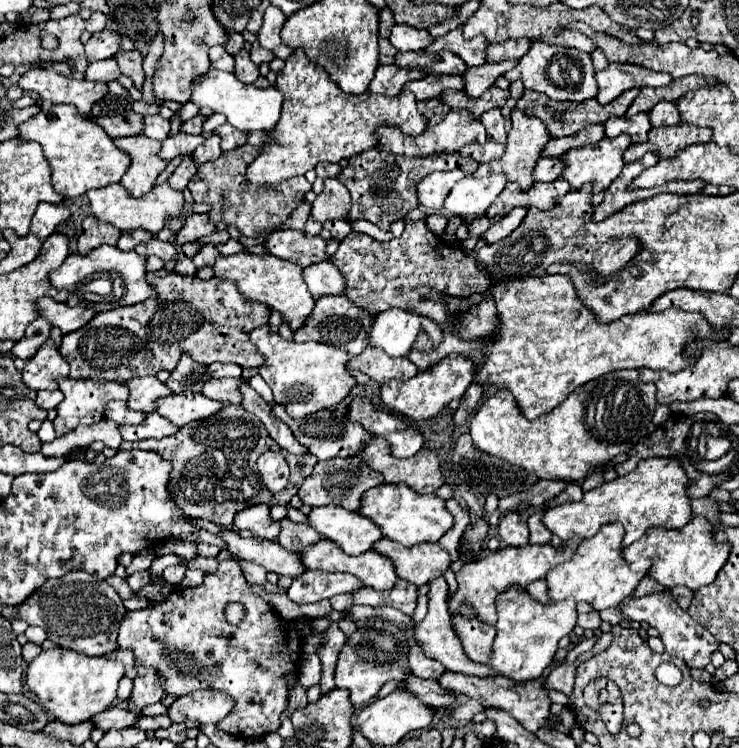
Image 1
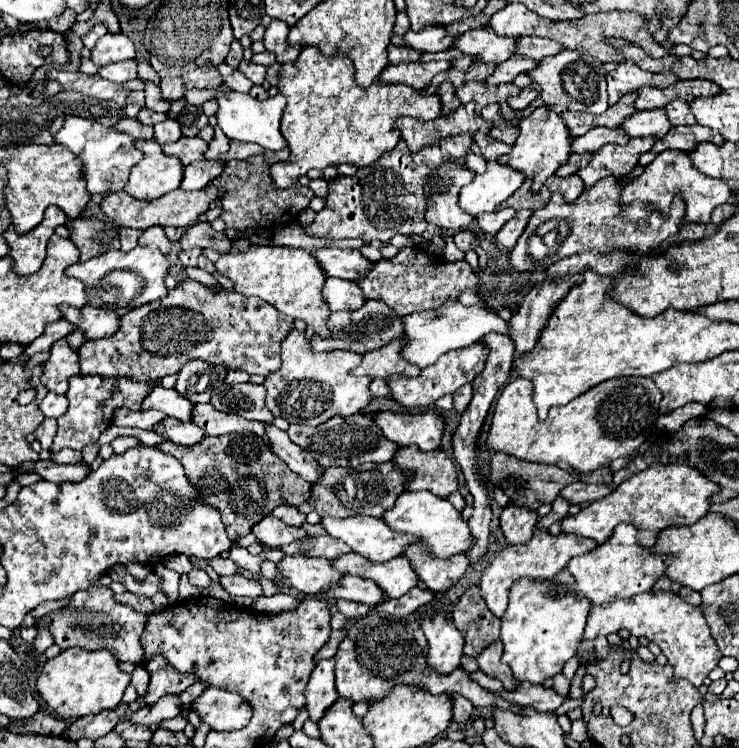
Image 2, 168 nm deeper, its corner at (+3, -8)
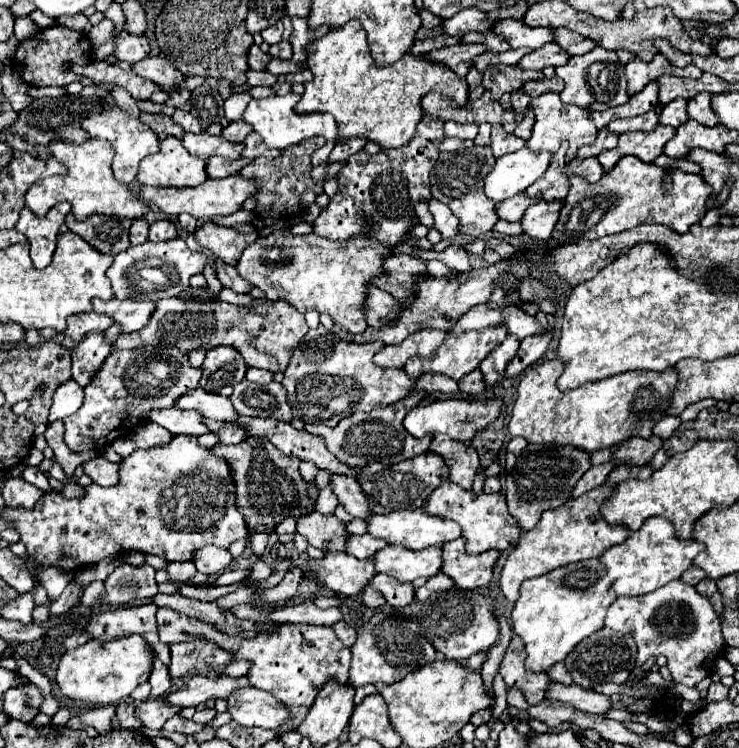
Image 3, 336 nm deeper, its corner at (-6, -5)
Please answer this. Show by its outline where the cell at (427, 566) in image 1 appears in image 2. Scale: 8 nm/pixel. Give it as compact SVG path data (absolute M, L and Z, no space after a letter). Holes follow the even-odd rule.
M418 544L408 546L402 556L410 560L410 566L416 572L418 580L422 580L430 590L450 588L464 576L468 568L468 560L462 554L440 560L440 558L428 556L424 548L420 548Z

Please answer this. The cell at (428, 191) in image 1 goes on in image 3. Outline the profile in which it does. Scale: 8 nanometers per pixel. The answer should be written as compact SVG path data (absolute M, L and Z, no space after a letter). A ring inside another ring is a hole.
M469 147L469 149L459 149L451 153L439 153L433 173L429 177L431 181L431 193L437 197L441 203L449 205L449 209L457 215L461 223L461 233L469 235L473 239L487 235L495 223L499 221L497 211L495 211L495 201L491 201L483 193L483 181L489 171L493 171L495 165L495 155L491 147Z

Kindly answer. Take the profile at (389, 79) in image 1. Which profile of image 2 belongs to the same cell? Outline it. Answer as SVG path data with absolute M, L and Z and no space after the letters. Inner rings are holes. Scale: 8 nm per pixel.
M444 60L440 62L430 62L430 64L416 64L416 62L410 62L410 64L396 64L396 66L386 66L382 70L382 74L378 76L378 82L380 84L406 84L414 90L422 90L430 84L430 80L440 74L440 72L446 72L450 68L450 64Z

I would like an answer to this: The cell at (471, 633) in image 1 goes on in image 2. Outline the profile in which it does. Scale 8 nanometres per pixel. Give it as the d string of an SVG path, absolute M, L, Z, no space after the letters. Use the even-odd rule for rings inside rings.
M494 642L476 656L476 662L478 662L478 666L480 666L480 670L484 674L502 680L502 684L508 686L508 688L514 688L516 682L512 680L512 672L510 672L510 668L506 664L500 662L500 656L502 656L502 644Z

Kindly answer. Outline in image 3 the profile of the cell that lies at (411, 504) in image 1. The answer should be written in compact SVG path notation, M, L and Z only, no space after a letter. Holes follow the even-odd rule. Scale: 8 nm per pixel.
M445 483L439 485L439 489L435 489L429 497L429 503L423 507L423 511L427 511L429 515L441 515L447 519L453 519L461 525L463 529L463 537L467 539L467 549L469 553L477 555L483 551L491 551L491 549L513 549L519 543L519 535L521 535L521 527L519 523L511 517L511 513L507 511L507 503L503 493L483 493L483 491L465 491L455 483Z

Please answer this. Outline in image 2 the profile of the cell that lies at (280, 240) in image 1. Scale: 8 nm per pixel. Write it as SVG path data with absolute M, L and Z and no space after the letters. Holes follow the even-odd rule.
M320 248L312 252L312 256L320 262L320 268L328 276L338 276L344 280L358 280L372 266L358 250L336 250L336 248Z

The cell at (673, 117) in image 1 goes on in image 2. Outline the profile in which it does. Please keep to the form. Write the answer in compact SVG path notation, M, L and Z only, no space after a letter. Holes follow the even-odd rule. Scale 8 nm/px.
M676 100L676 102L670 102L664 106L666 110L666 116L670 120L672 126L684 126L684 124L696 124L690 108L688 108L688 102L682 102L682 100Z

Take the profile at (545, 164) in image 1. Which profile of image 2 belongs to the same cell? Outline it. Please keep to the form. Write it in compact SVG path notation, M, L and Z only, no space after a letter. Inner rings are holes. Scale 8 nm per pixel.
M584 152L584 154L572 154L570 160L568 160L566 164L562 164L562 166L556 170L556 176L564 178L564 176L572 176L572 174L576 174L580 168L586 166L586 162L588 162L590 158L592 158L590 152Z

